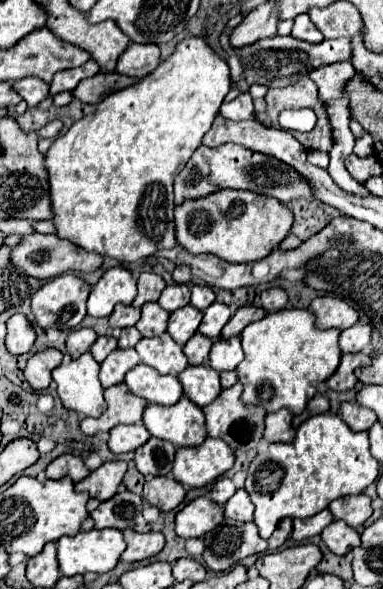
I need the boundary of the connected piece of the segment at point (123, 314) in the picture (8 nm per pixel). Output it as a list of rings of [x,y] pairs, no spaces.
[[[115,306],[113,314],[109,316],[109,324],[111,328],[119,326],[119,328],[127,328],[127,326],[135,326],[139,320],[139,310],[133,306]]]

